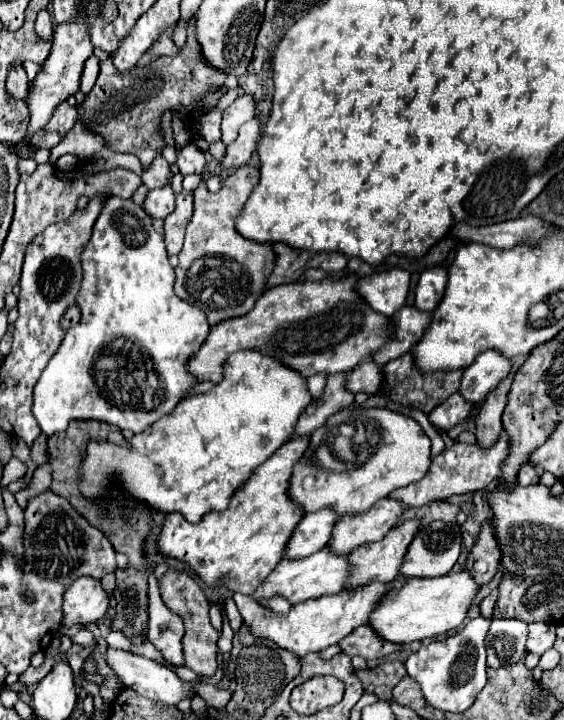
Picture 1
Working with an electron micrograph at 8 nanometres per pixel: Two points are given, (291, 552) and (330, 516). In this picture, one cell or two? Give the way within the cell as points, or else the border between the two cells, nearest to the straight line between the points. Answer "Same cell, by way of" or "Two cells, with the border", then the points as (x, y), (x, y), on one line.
Same cell, by way of (314, 540), (321, 526)

